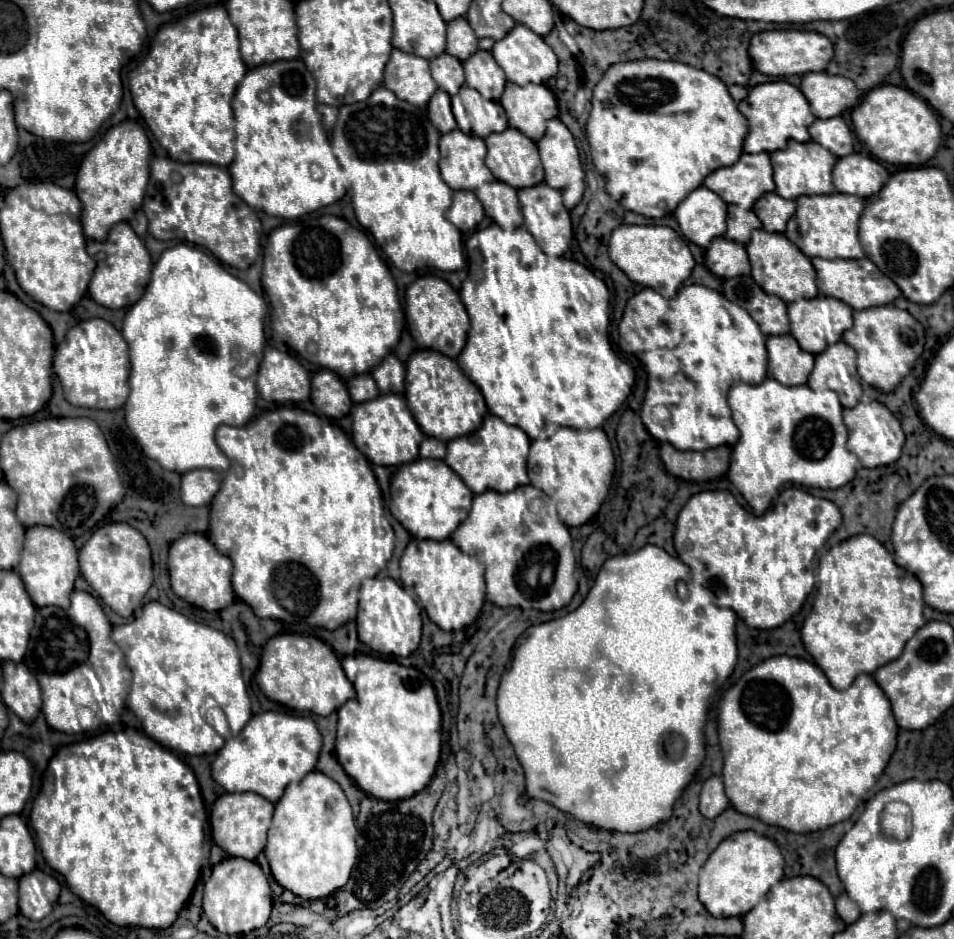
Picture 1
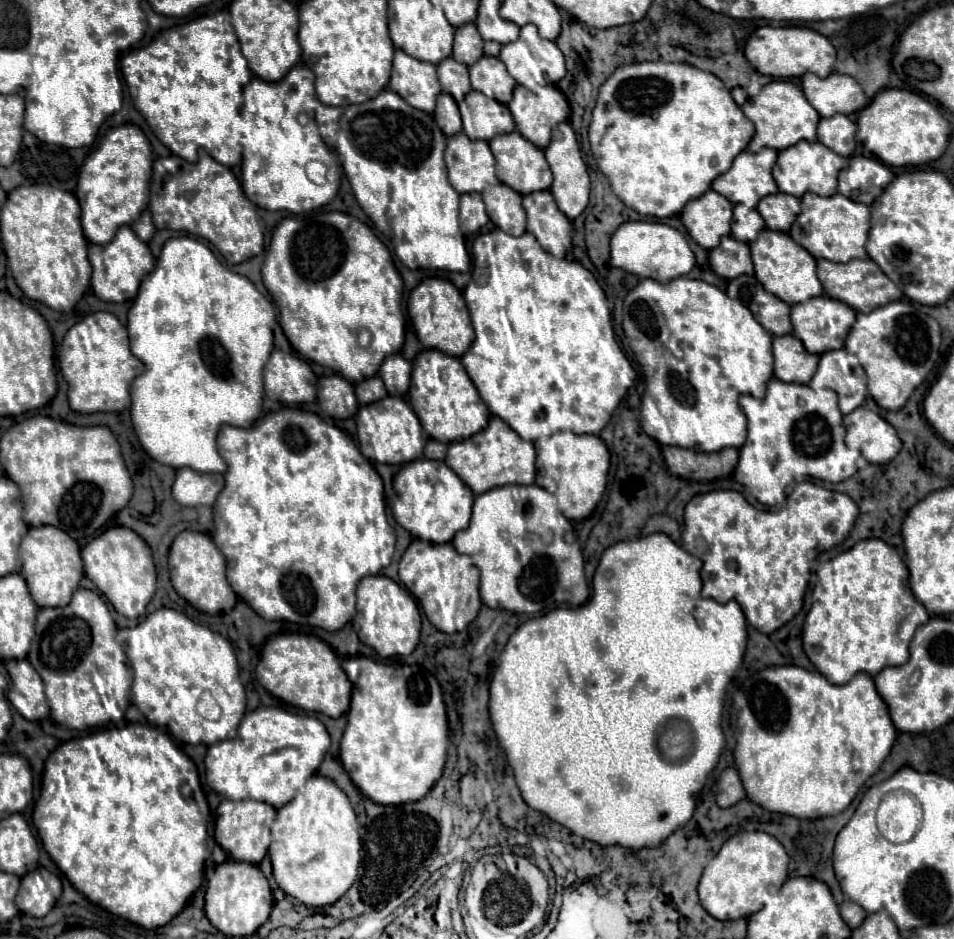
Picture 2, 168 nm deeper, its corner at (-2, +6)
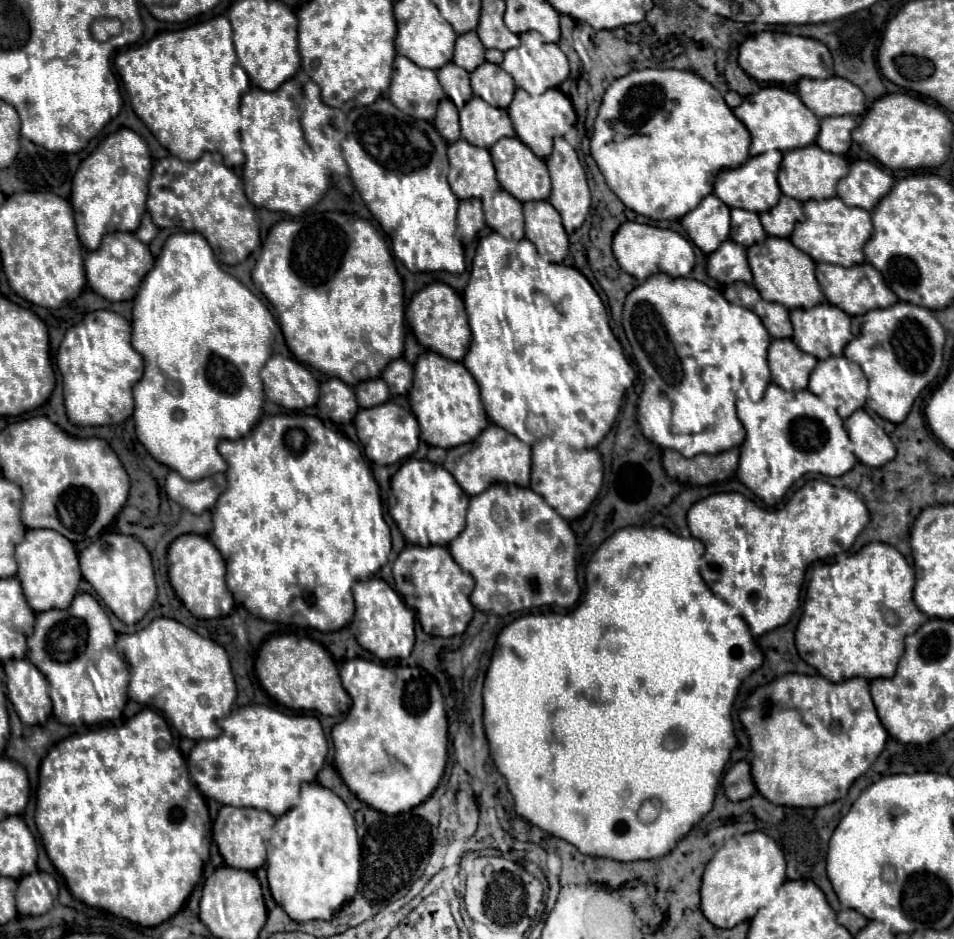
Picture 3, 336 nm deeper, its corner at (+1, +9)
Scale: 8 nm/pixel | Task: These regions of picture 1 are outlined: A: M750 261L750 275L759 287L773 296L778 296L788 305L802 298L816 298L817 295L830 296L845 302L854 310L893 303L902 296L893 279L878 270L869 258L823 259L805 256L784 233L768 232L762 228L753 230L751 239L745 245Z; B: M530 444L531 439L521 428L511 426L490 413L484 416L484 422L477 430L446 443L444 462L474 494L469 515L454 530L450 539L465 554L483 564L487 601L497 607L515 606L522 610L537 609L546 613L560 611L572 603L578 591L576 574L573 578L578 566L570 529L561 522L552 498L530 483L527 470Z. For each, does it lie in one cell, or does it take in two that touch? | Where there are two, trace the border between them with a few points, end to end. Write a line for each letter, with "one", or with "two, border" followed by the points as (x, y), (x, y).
A: two, border (811, 259), (810, 262), (815, 271), (815, 283), (818, 294)
B: two, border (530, 483), (517, 485), (508, 491), (487, 488), (474, 495)

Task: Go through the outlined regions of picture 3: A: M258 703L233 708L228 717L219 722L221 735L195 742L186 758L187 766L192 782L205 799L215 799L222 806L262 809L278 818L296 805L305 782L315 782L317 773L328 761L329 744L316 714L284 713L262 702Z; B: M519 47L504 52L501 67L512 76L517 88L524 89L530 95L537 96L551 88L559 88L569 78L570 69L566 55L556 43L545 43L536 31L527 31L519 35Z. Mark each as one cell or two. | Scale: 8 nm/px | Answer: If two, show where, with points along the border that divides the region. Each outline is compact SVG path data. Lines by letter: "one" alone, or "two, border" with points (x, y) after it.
A: one
B: one

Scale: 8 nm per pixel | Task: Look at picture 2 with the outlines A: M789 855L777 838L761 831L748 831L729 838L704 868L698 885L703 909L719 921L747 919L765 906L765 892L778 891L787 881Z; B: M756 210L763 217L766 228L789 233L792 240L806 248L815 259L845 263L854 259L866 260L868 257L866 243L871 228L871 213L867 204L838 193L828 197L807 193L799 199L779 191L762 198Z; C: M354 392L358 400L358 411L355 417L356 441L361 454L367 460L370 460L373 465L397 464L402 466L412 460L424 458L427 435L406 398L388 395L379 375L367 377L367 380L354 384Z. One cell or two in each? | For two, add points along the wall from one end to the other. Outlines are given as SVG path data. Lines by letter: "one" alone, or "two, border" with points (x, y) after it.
A: one
B: two, border (800, 199), (799, 212), (788, 232)
C: two, border (388, 395), (373, 402), (358, 407)

